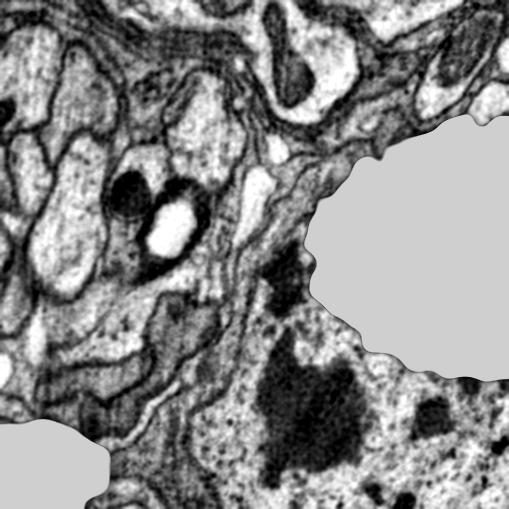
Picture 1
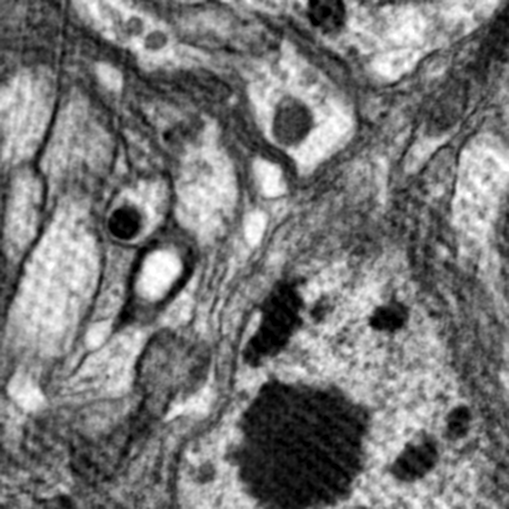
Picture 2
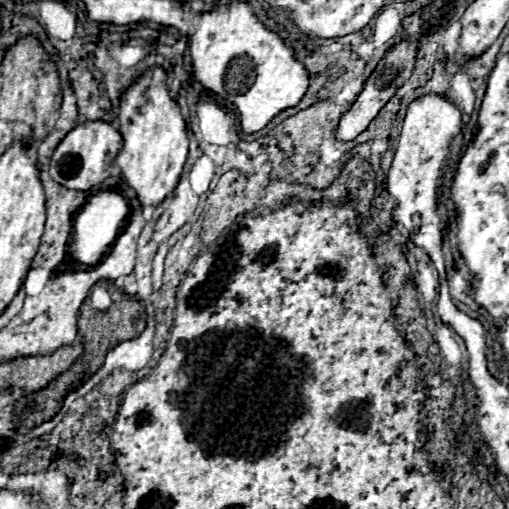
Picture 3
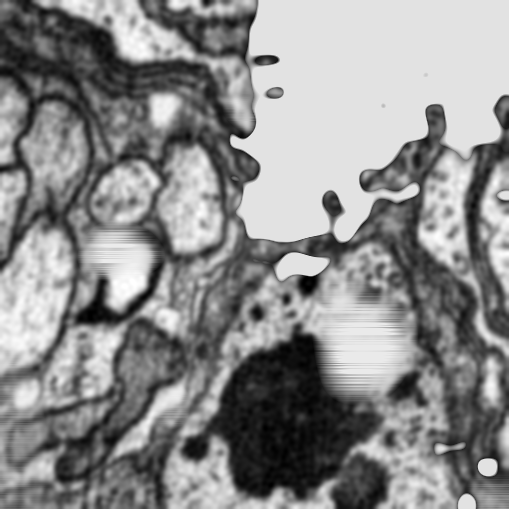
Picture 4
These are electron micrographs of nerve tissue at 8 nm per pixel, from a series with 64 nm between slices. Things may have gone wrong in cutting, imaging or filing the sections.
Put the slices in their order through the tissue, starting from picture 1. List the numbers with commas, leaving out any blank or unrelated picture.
1, 2, 3, 4

